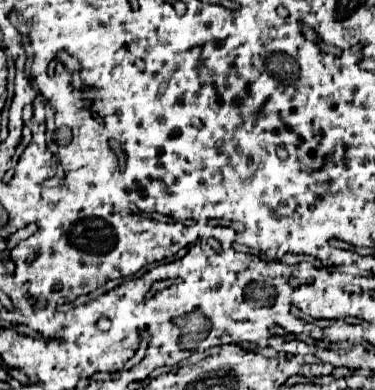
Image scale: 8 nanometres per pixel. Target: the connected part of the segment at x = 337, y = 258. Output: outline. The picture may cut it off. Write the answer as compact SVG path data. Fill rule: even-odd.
M329 243L329 245L325 247L325 253L321 251L321 253L317 256L323 266L336 267L343 264L343 266L346 267L348 264L355 263L356 259L353 259L354 253L355 251L353 250L342 250L335 248Z

